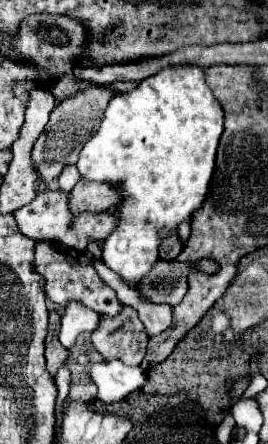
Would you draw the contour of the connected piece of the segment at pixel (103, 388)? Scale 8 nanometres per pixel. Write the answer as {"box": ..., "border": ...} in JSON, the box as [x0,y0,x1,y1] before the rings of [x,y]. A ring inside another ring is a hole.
{"box":[88,360,146,404],"border":[[[120,360],[92,364],[88,368],[88,374],[98,386],[98,400],[102,400],[104,404],[122,400],[130,392],[140,390],[146,382],[146,372],[140,366],[130,368]]]}

